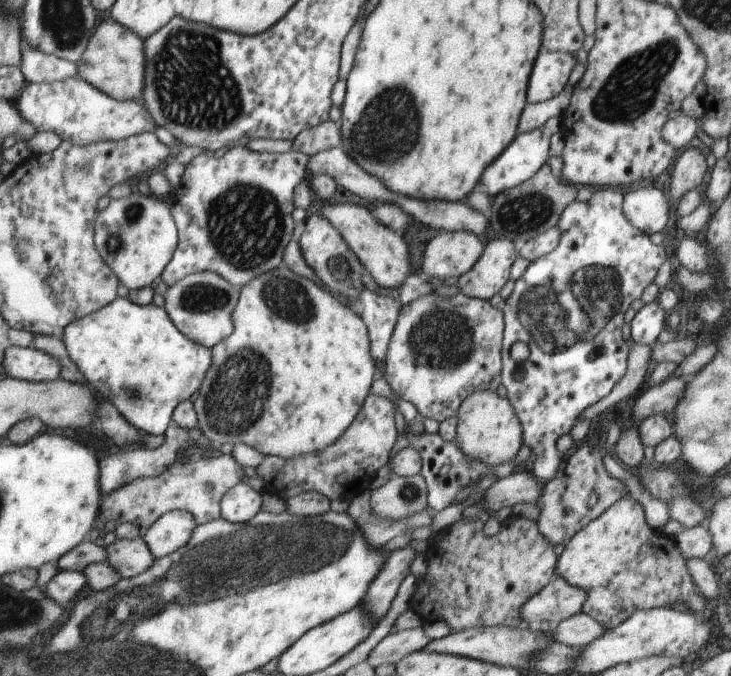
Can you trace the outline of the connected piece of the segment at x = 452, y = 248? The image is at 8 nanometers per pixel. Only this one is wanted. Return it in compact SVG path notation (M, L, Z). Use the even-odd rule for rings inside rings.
M440 231L426 246L423 271L432 280L459 278L478 262L485 240L466 231Z

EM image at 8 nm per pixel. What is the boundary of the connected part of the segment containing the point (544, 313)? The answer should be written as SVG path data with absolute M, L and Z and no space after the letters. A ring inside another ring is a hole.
M607 187L593 191L592 196L586 201L576 200L572 204L569 204L563 210L557 225L558 230L560 230L560 242L558 242L558 246L555 246L550 254L537 258L528 264L526 272L516 280L512 294L505 300L505 306L503 308L505 329L503 332L504 351L502 352L503 369L501 370L501 384L506 388L507 399L510 401L510 404L513 404L516 416L520 419L523 430L523 444L528 446L531 452L534 452L534 456L536 456L530 473L543 483L552 480L565 461L565 455L556 448L556 440L558 440L562 434L570 434L580 414L588 408L588 406L592 406L592 404L596 404L598 400L602 400L604 396L608 396L614 386L616 386L626 374L629 348L626 345L624 334L622 334L622 326L624 326L625 321L630 317L631 313L628 308L630 308L633 303L639 302L646 286L655 282L658 268L664 264L664 260L667 258L662 244L654 244L654 242L650 240L648 233L639 231L638 228L628 222L628 219L623 213L624 195L624 189ZM518 341L525 342L530 349L528 359L520 363L514 361L510 356L511 347ZM516 374L522 374L522 380L518 380Z

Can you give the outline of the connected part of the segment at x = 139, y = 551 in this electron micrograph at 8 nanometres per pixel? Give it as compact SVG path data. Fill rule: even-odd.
M136 537L134 540L116 539L106 545L108 552L107 563L118 570L123 578L140 576L154 564L154 556L150 552L145 540Z

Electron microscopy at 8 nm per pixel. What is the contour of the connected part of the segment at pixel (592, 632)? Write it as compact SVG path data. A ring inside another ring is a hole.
M578 613L553 626L554 639L574 648L582 648L600 638L608 629L586 613Z

